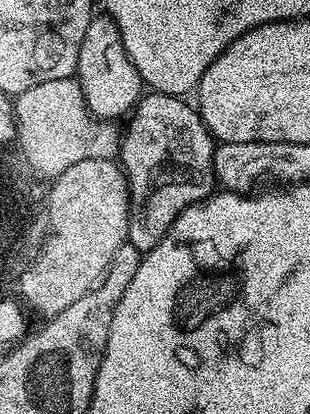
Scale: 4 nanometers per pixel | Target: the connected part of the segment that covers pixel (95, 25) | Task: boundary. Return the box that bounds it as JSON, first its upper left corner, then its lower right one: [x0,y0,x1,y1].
[76,16,144,120]

